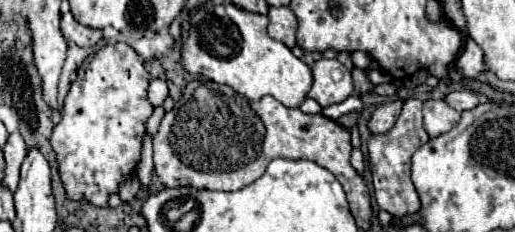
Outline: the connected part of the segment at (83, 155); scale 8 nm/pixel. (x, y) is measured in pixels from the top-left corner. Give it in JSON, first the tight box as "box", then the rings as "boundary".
{"box":[49,42,153,206],"boundary":[[[125,42],[103,46],[77,70],[77,78],[65,98],[61,122],[53,128],[49,140],[57,154],[61,180],[71,200],[87,200],[95,206],[107,206],[109,194],[117,192],[125,176],[135,170],[141,152],[141,138],[145,134],[145,122],[153,112],[153,106],[147,100],[149,80],[151,76],[143,68],[141,56]]]}

